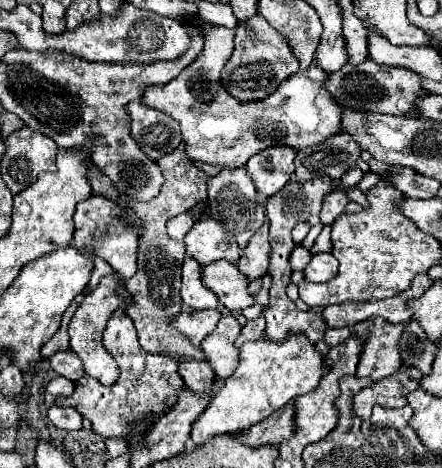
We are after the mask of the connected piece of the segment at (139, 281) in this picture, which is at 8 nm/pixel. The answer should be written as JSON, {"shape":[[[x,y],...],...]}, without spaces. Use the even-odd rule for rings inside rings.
{"shape":[[[179,145],[173,153],[157,159],[157,165],[165,177],[165,183],[163,183],[159,195],[155,199],[151,199],[149,203],[139,203],[137,199],[131,199],[129,195],[121,193],[111,183],[111,179],[107,175],[103,175],[103,171],[99,171],[99,167],[93,161],[89,161],[89,165],[87,165],[87,179],[91,183],[93,195],[101,195],[105,199],[111,199],[113,203],[125,203],[143,221],[143,225],[139,227],[137,273],[131,279],[127,279],[127,283],[125,283],[125,289],[131,291],[133,301],[135,301],[135,307],[127,309],[127,315],[133,319],[133,323],[137,327],[141,347],[149,353],[161,353],[161,355],[169,355],[169,357],[185,355],[191,359],[203,359],[203,353],[199,351],[199,347],[191,347],[191,343],[187,343],[187,339],[177,339],[177,335],[171,335],[171,329],[167,327],[167,319],[181,311],[179,287],[181,287],[181,267],[183,267],[183,259],[185,259],[185,243],[173,241],[167,235],[165,223],[167,223],[167,219],[191,209],[197,203],[203,203],[207,199],[205,183],[209,177],[189,161],[187,153],[183,151],[183,145]]]}

